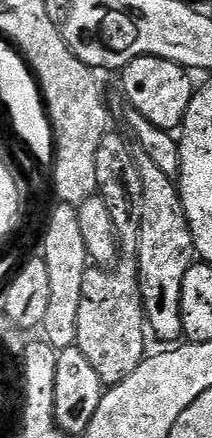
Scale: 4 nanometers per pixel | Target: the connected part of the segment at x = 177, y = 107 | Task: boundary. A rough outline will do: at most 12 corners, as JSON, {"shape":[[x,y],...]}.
{"shape":[[140,56],[120,69],[128,107],[180,129],[195,83],[181,64]]}

